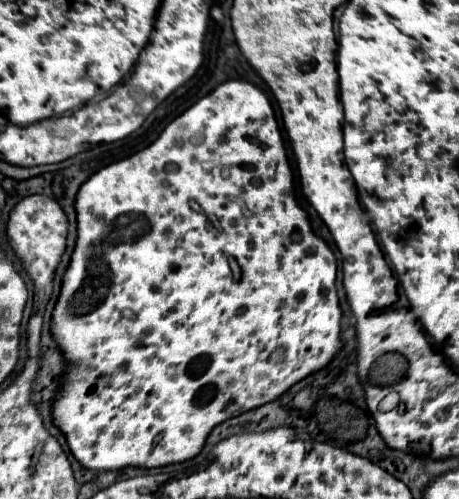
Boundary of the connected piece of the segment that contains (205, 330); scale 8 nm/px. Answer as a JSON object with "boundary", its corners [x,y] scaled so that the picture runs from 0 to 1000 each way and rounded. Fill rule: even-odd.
{"boundary":[[[497,160],[479,168],[471,180],[462,180],[453,192],[431,200],[397,232],[375,240],[353,261],[344,281],[331,285],[322,297],[296,305],[283,317],[270,317],[261,325],[222,337],[174,373],[166,393],[170,481],[153,521],[153,537],[139,549],[131,597],[113,629],[113,669],[122,677],[126,697],[139,705],[144,721],[153,725],[139,758],[139,778],[122,794],[113,830],[122,854],[139,866],[157,910],[183,938],[192,942],[261,942],[275,934],[336,938],[336,934],[362,934],[375,926],[414,922],[440,902],[458,862],[471,850],[488,846],[488,838],[519,834],[536,822],[549,822],[558,814],[597,802],[649,762],[706,737],[741,701],[745,621],[736,613],[736,593],[732,593],[732,517],[715,497],[715,489],[684,473],[671,445],[671,429],[649,413],[649,401],[641,393],[645,381],[636,369],[641,357],[632,353],[636,341],[627,329],[623,297],[584,192],[575,188],[575,180],[558,176],[545,164]],[[597,381],[606,385],[610,397],[593,389]],[[501,517],[519,525],[523,545],[510,545],[501,537]],[[601,697],[619,697],[619,721],[584,725]],[[501,810],[510,814],[505,822],[497,822]]]}

